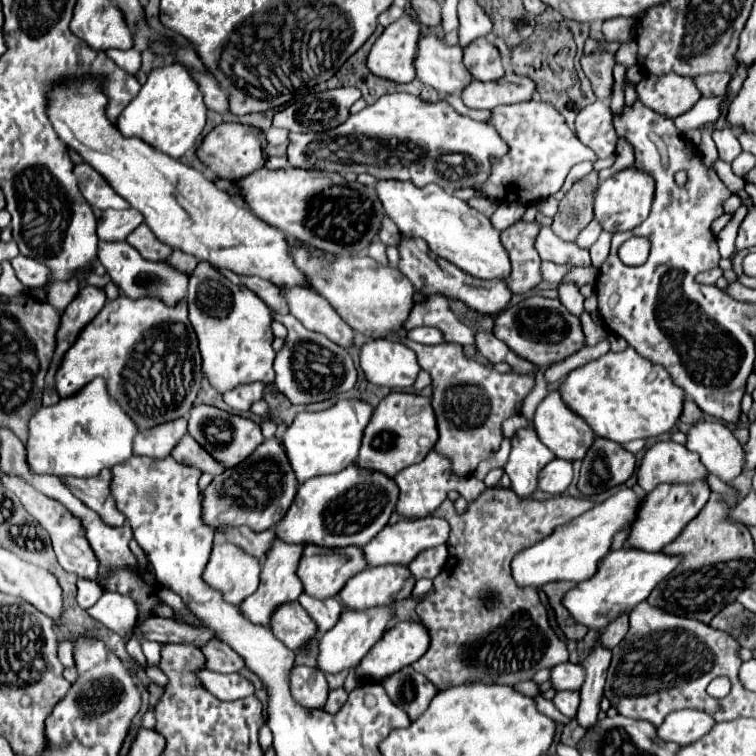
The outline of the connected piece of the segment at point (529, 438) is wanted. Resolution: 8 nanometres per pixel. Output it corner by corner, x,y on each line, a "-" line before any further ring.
519,429
511,439
511,457
505,473
511,479
511,489
519,499
529,499
537,491
539,471
555,459
553,453
539,441
533,429

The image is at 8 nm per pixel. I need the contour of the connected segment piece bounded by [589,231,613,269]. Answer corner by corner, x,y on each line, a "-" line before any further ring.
601,233
599,235
599,239
593,243
593,247
589,249
591,251
591,261
593,261
593,267
595,269
599,269
601,265
603,265
603,261
607,259
607,255
609,255
609,245
611,245
611,233

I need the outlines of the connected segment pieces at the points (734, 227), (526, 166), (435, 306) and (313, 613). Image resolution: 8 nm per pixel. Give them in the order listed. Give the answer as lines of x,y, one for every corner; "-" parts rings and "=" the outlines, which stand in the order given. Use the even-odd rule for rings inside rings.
741,205
732,214
732,218
725,228
716,236
719,253
722,258
730,258
734,254
738,229
747,212
747,207
=
521,101
491,109
489,123
495,125
509,151
503,157
493,157
493,169
485,185
475,185
485,197
495,201
519,201
523,205
555,195
569,173
581,161
597,161
595,153
585,147
567,127
565,117
547,101
-
507,191
517,191
521,199
507,199
-
503,193
503,195
501,195
=
427,297
427,303
413,307
407,321
403,323
405,331
411,331
413,327
421,327
421,325
429,325
435,327
443,333
443,339
447,343
457,343
457,345
465,345
465,343
475,343
473,341
473,329
465,323
461,323
457,319
457,315
451,313
449,303
445,297
=
301,593
299,603
309,613
309,617
315,621
315,625
319,629
319,635
327,633
337,623
337,619
341,615
341,603
335,597
321,601
321,599
309,597
307,593

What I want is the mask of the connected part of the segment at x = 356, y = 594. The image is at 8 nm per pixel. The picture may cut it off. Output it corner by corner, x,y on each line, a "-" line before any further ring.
385,565
367,567
341,589
339,597
349,609
369,609
407,599
415,587
415,577
407,567

